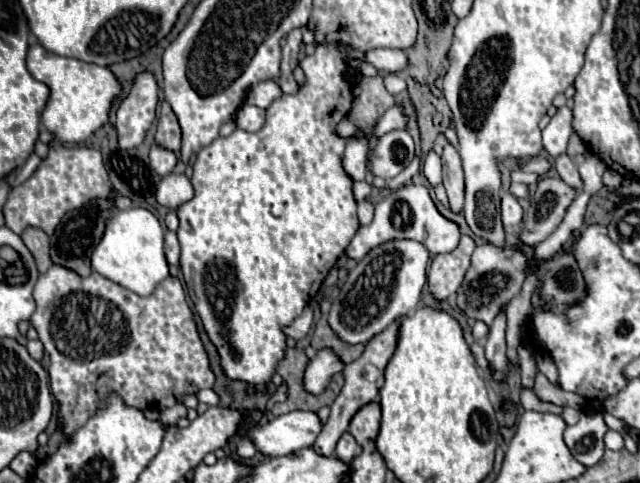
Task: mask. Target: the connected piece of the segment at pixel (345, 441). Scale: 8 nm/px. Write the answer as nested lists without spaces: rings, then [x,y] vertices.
[[[348,432],[342,434],[336,446],[336,458],[342,458],[342,462],[350,462],[358,454],[360,454],[360,446],[356,444],[356,440]]]

